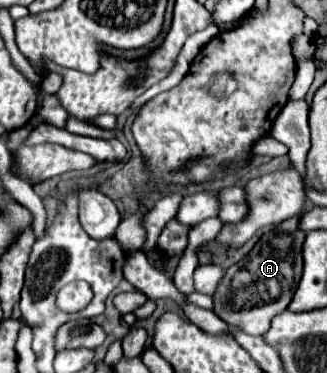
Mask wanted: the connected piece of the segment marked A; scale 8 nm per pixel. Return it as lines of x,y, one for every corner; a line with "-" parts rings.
291,217
271,229
267,229
251,253
227,269
219,289
215,291
213,311
231,325
241,327
249,335
265,335
271,327
271,319
287,309
291,297
301,279
301,247
305,233
299,229
301,217

